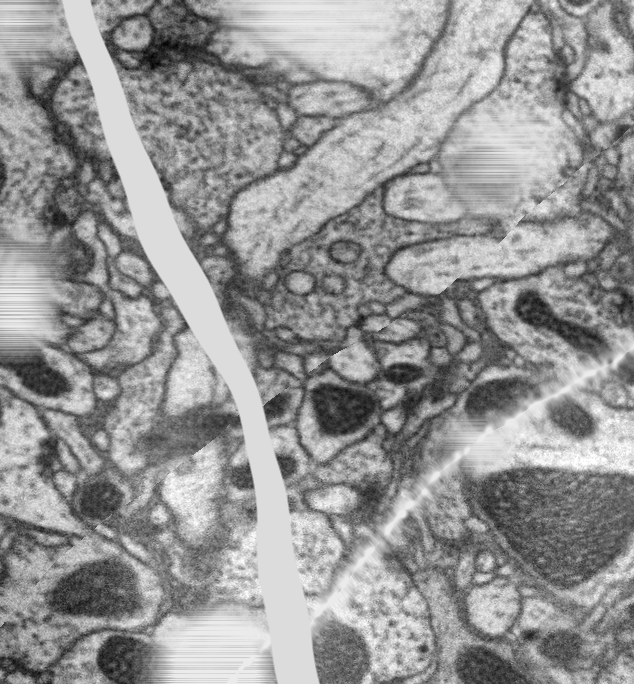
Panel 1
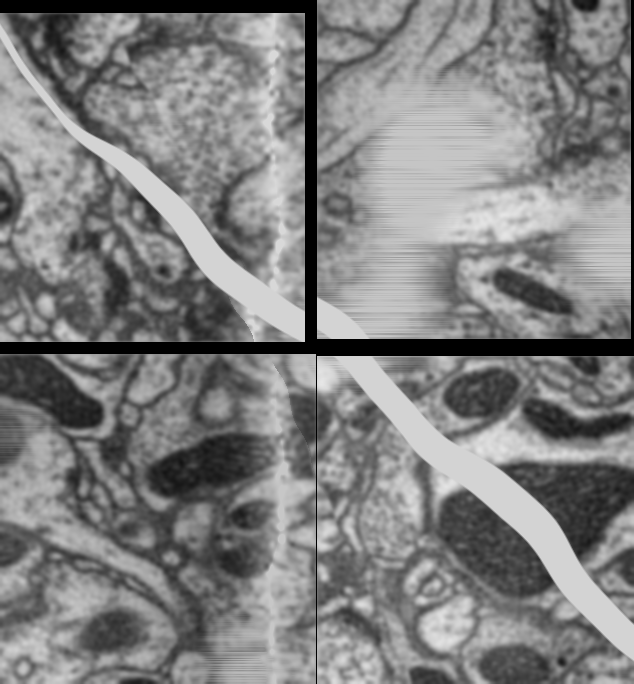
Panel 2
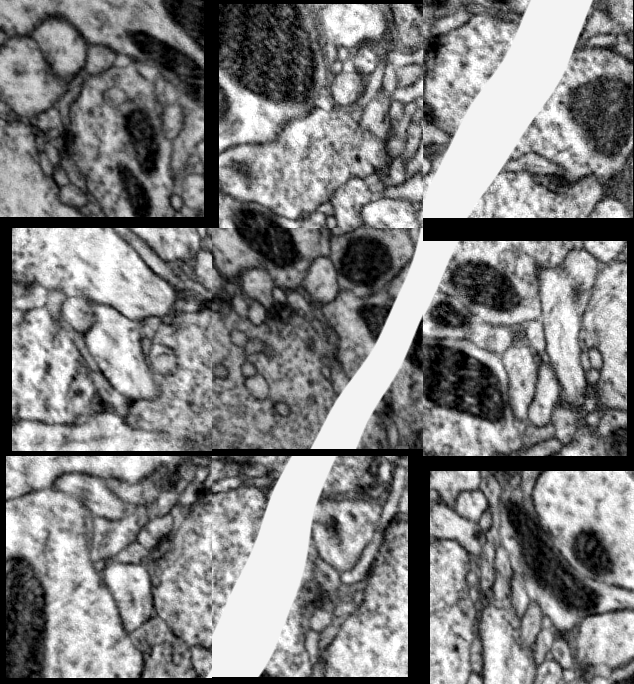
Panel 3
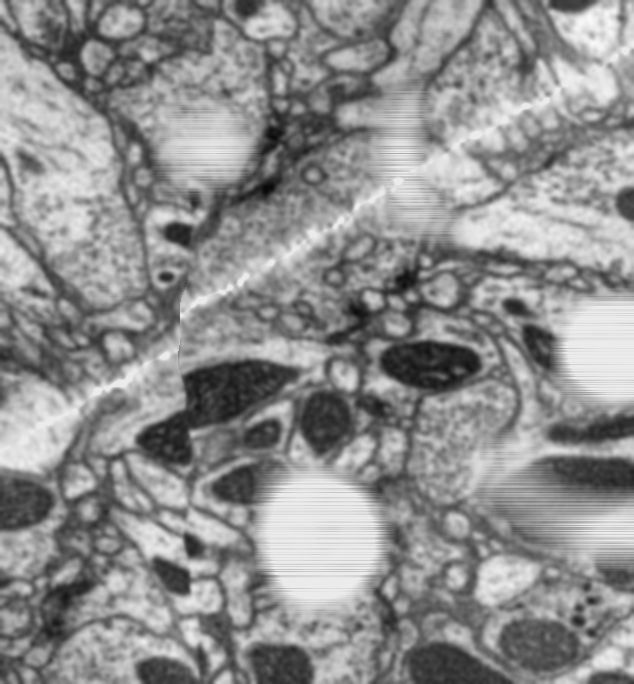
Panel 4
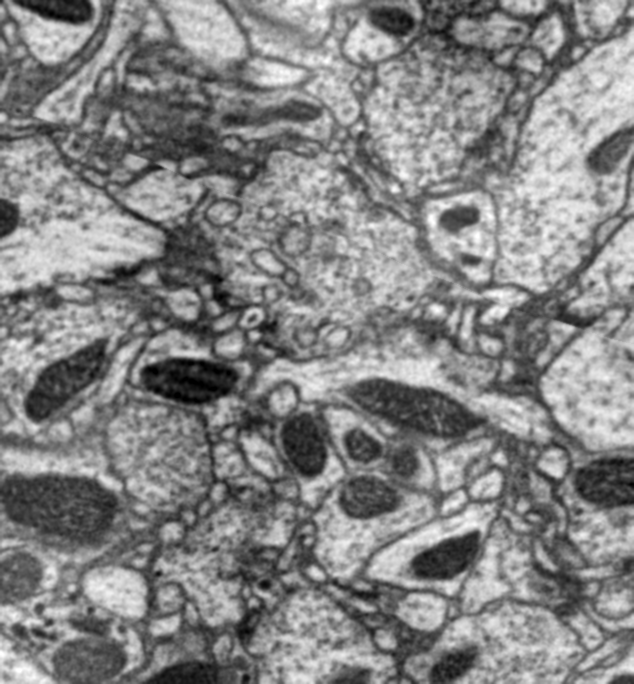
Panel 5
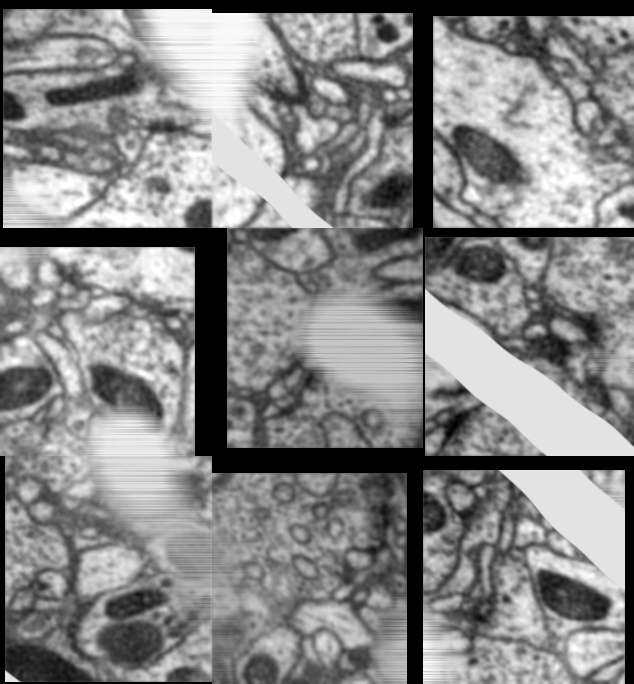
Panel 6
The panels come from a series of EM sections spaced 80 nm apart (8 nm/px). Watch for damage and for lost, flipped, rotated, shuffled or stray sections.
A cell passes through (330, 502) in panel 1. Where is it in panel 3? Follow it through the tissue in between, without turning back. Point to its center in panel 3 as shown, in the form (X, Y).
(395, 217)

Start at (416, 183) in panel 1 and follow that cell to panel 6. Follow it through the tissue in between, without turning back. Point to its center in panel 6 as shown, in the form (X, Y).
(51, 190)

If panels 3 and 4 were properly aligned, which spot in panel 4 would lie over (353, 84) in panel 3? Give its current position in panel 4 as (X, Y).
(451, 542)

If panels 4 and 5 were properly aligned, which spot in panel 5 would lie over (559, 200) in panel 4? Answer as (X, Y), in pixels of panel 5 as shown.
(67, 216)

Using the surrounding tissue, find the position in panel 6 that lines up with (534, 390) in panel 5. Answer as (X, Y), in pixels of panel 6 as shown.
(294, 169)

